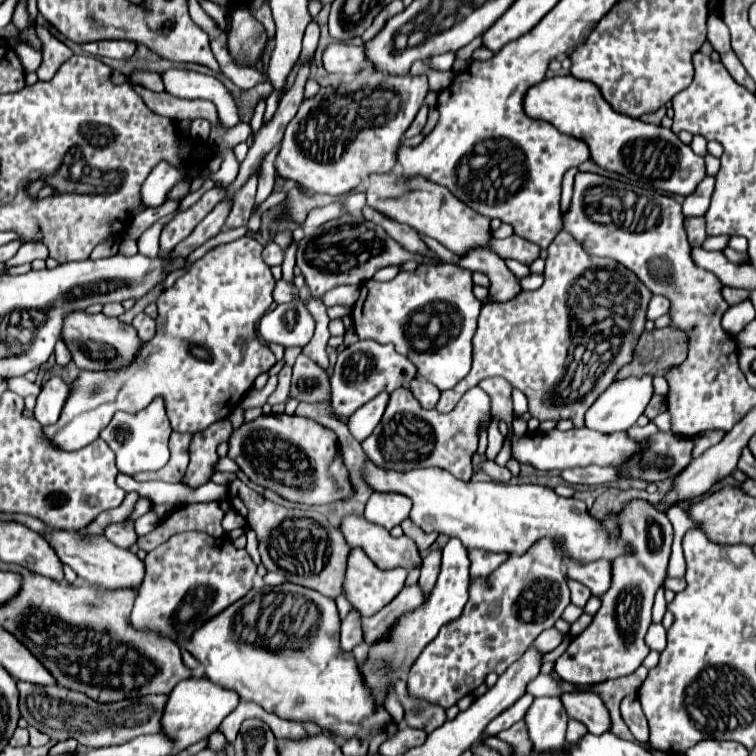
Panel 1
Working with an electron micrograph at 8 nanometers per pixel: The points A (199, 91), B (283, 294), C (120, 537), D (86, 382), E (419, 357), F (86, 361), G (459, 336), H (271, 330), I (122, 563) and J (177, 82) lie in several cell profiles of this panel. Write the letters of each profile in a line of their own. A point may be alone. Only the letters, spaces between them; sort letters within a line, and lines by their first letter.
A J
B
C
D
E G
F
H
I

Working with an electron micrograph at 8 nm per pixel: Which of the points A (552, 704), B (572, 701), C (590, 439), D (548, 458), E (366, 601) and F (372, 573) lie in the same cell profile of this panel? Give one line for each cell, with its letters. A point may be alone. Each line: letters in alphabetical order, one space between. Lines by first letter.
A
B
C D
E F

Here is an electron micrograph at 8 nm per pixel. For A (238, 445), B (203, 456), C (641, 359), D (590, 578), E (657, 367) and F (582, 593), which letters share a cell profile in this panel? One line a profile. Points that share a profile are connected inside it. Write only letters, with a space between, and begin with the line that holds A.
A
B
C E
D
F

